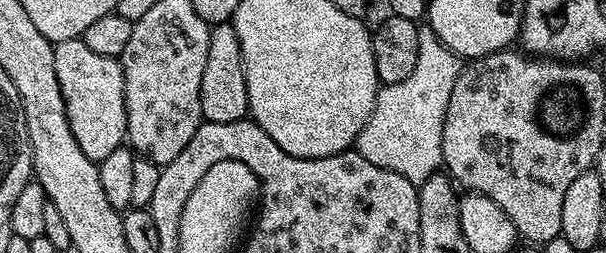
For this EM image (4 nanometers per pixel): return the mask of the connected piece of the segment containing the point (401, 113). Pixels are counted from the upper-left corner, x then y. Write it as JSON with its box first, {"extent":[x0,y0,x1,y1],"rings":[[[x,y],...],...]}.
{"extent":[356,24,464,184],"rings":[[[428,24],[418,27],[420,56],[416,56],[416,68],[400,84],[388,84],[379,89],[376,104],[368,124],[360,132],[356,149],[364,160],[392,172],[400,172],[408,181],[421,184],[442,166],[442,133],[448,100],[452,100],[452,88],[464,65],[463,59],[454,54],[432,32]]]}

